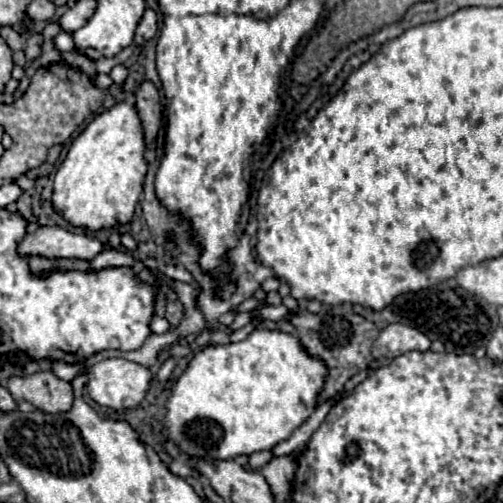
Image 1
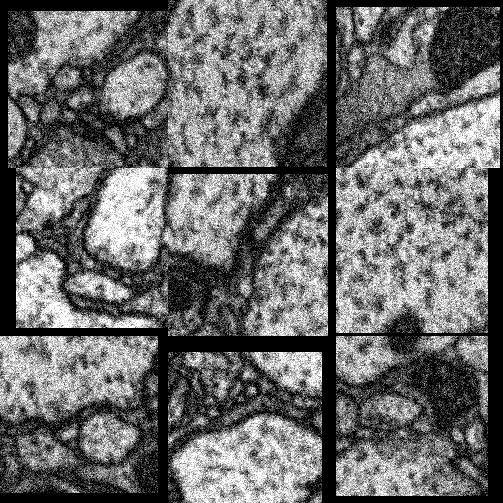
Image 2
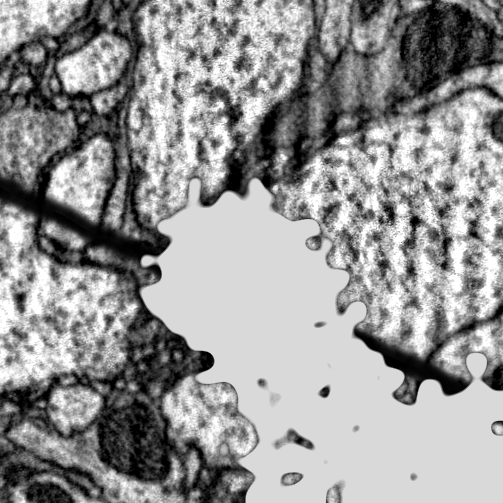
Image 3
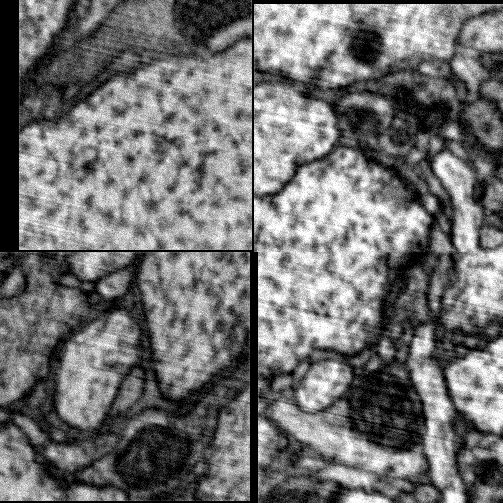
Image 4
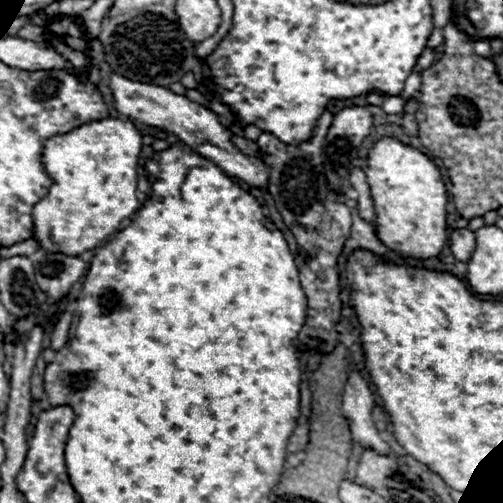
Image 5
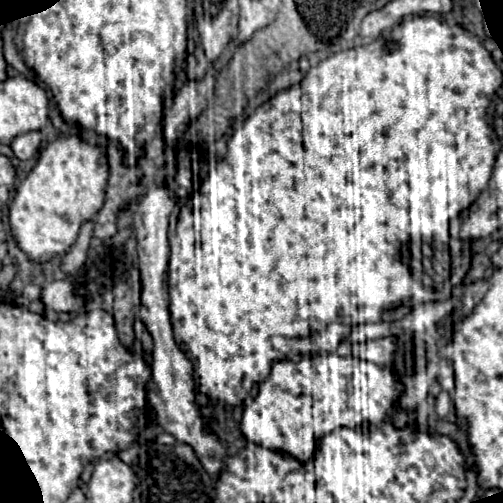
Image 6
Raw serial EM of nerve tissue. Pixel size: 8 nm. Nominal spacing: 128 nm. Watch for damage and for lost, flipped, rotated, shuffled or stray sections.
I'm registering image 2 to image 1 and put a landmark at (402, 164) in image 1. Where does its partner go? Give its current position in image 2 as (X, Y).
(392, 235)

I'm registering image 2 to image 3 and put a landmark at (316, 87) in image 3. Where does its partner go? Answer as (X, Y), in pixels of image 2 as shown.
(350, 98)

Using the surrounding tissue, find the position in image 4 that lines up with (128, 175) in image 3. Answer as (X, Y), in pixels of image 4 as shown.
(135, 356)

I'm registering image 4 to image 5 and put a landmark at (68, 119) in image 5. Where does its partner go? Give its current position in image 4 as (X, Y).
(488, 436)

